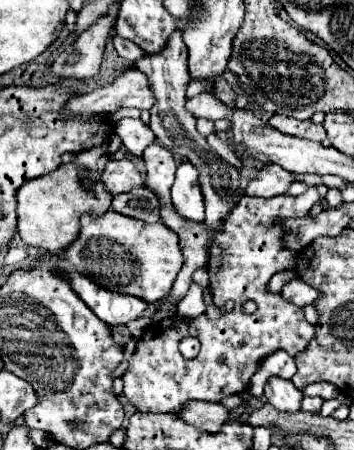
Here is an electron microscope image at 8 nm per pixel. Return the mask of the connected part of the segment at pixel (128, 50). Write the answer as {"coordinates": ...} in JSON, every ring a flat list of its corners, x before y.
{"coordinates":[[115,35,113,37,113,45,115,45,115,51,123,57,123,59,127,59,127,61,131,61,131,63,135,63,137,59,141,59,145,53,141,51,141,47,137,47,135,43,129,43,127,39,121,39,119,35]]}

